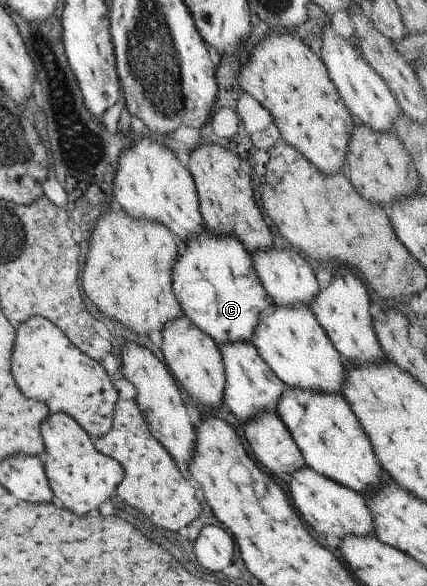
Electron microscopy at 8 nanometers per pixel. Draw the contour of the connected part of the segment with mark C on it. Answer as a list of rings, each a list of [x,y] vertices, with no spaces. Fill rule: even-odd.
[[[205,229],[183,243],[182,253],[175,257],[171,267],[171,288],[182,313],[198,326],[216,345],[224,342],[250,342],[251,333],[257,324],[257,317],[271,310],[267,293],[256,277],[249,253],[234,236],[213,234]]]

